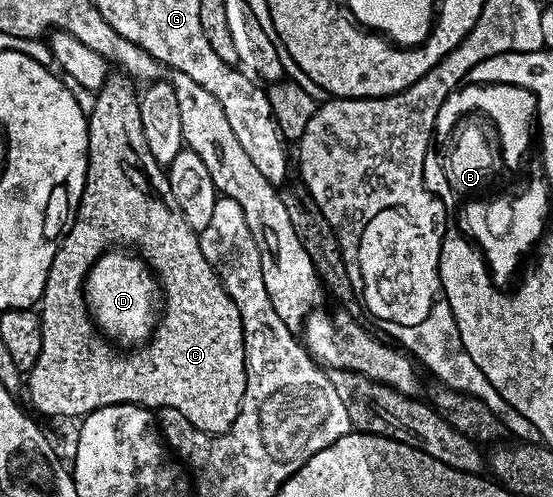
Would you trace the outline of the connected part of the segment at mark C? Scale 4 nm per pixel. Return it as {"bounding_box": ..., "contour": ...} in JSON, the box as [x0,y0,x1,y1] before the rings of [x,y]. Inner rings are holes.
{"bounding_box":[25,72,247,435],"contour":[[[111,72],[108,73],[107,79],[103,81],[103,87],[94,95],[95,103],[92,104],[91,110],[89,106],[89,113],[87,114],[87,179],[85,180],[85,188],[81,192],[81,196],[79,197],[79,205],[74,207],[73,210],[73,217],[63,235],[62,238],[59,239],[59,247],[57,248],[57,252],[53,256],[53,264],[49,264],[49,276],[45,280],[45,288],[43,289],[43,297],[41,301],[38,303],[37,306],[37,313],[39,316],[39,323],[41,324],[41,352],[37,356],[37,364],[33,364],[33,368],[29,371],[26,371],[25,374],[25,390],[27,386],[27,398],[31,401],[30,409],[34,411],[36,415],[44,414],[47,418],[75,418],[74,420],[82,420],[87,417],[87,415],[92,414],[93,412],[97,412],[97,408],[105,408],[106,406],[145,406],[148,410],[152,412],[162,412],[165,410],[176,410],[177,412],[181,412],[181,416],[183,417],[184,423],[188,427],[191,426],[195,430],[199,430],[198,433],[200,435],[205,434],[226,434],[228,428],[233,424],[233,420],[237,418],[239,415],[239,409],[241,408],[241,400],[245,394],[245,384],[247,383],[247,369],[245,368],[245,356],[244,356],[244,348],[243,348],[243,325],[241,324],[241,318],[239,313],[237,312],[237,304],[233,304],[233,300],[229,296],[227,289],[221,284],[221,280],[219,279],[219,271],[215,269],[214,265],[205,260],[205,254],[201,252],[201,244],[199,243],[199,234],[193,228],[189,228],[189,220],[185,220],[185,216],[181,216],[181,208],[177,208],[177,200],[173,200],[173,192],[169,188],[169,180],[167,179],[164,167],[159,165],[159,162],[153,158],[151,152],[149,152],[149,147],[145,144],[145,135],[144,129],[141,126],[141,108],[139,107],[139,99],[140,95],[135,92],[136,83],[132,81],[132,79],[128,78],[126,74],[122,72]],[[117,246],[136,246],[137,249],[143,253],[141,256],[142,261],[146,263],[148,267],[153,271],[154,277],[158,279],[158,283],[161,287],[161,317],[158,319],[157,323],[155,324],[154,330],[150,334],[149,339],[146,340],[145,344],[140,345],[138,348],[132,349],[130,352],[123,353],[120,352],[103,334],[97,332],[96,325],[92,321],[91,316],[88,314],[88,308],[86,304],[86,300],[84,298],[84,282],[86,280],[86,276],[90,271],[91,266],[98,258],[110,251],[112,248],[118,248]]]}

